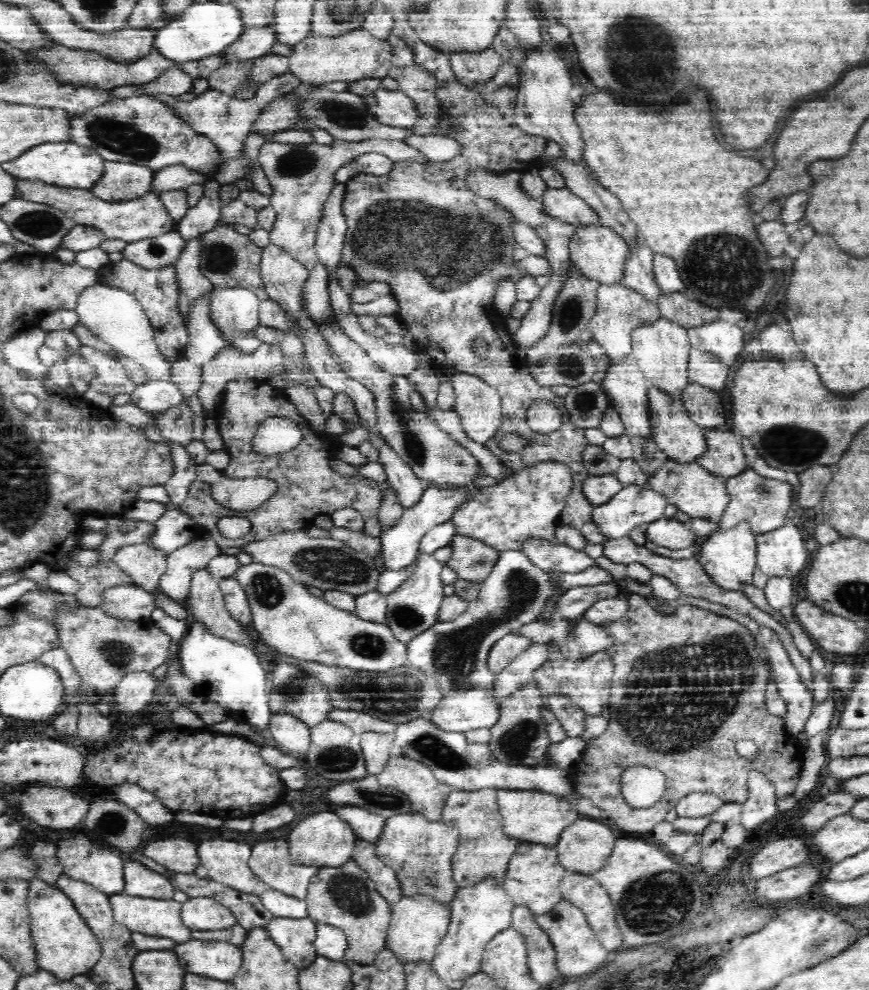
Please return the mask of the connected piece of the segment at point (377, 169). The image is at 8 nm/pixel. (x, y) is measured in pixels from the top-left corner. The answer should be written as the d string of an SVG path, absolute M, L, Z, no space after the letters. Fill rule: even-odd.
M380 152L362 154L338 170L335 175L335 184L346 183L358 174L386 176L392 172L394 166L395 162Z

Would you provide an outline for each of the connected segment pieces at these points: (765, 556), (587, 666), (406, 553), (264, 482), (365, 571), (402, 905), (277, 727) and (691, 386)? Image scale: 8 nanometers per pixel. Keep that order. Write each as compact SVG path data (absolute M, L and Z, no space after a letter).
M795 523L756 535L757 567L768 576L794 577L808 565L808 550Z
M599 651L576 661L550 659L534 671L533 680L545 696L552 693L567 694L586 715L600 715L604 714L606 703L610 700L612 676L614 663L610 654Z
M473 485L458 488L442 488L427 487L422 494L420 502L413 508L403 510L402 518L396 526L382 530L380 534L380 543L382 543L382 555L386 568L390 570L402 570L408 568L419 555L419 544L421 538L426 534L427 530L433 529L436 525L450 521L452 514L456 508L460 508L460 504L464 504L473 490Z
M204 462L196 469L197 480L210 485L212 497L222 507L230 510L246 512L262 506L270 500L278 485L270 478L230 478L221 470Z
M306 528L297 531L278 532L278 534L267 536L262 540L250 541L248 544L242 545L241 550L249 554L254 562L279 568L287 572L295 582L306 587L315 586L323 591L338 590L339 592L348 592L360 596L366 594L366 592L376 591L378 577L380 576L380 571L376 569L374 561L367 554L354 550L350 545L340 540L310 537Z
M404 897L391 906L392 914L387 935L386 948L390 949L400 962L431 962L437 946L446 936L451 921L451 908L430 897Z
M273 713L267 726L282 753L305 755L311 743L311 726L290 713Z
M690 382L682 390L681 401L696 425L718 429L726 422L724 406L718 398L718 392L701 384Z

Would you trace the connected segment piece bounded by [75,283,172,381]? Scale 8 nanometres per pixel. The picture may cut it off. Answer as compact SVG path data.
M96 283L79 294L75 311L80 322L98 335L100 340L114 347L120 354L142 364L144 370L150 372L150 379L151 376L158 376L158 380L170 381L171 362L162 356L155 344L155 332L151 328L150 319L134 295L120 288Z

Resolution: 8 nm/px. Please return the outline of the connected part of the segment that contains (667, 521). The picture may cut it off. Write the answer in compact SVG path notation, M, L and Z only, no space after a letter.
M666 517L648 523L646 536L647 540L670 550L690 548L698 539L694 536L691 521L683 523Z

